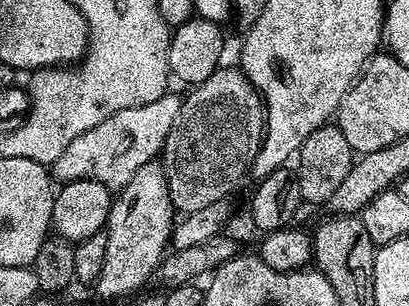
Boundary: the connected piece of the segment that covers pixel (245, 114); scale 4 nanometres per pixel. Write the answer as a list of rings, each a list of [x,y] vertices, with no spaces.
[[[221,65],[205,82],[191,87],[164,141],[162,162],[168,171],[170,200],[177,211],[206,208],[229,197],[240,177],[251,171],[252,162],[264,143],[264,100],[243,69],[233,66]]]

